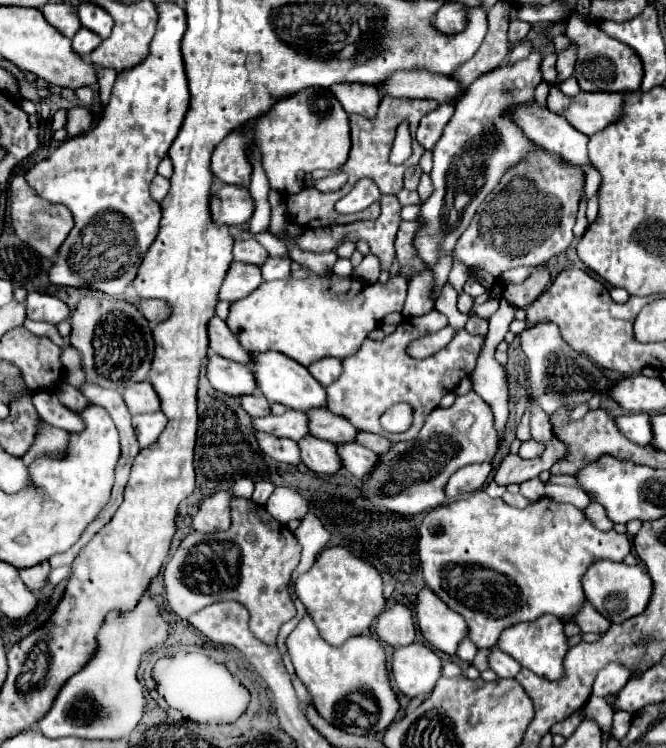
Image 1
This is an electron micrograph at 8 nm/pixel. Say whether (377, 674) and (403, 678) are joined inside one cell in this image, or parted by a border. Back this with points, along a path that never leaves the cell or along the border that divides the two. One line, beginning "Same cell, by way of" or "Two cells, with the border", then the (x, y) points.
Two cells, with the border (389, 656), (390, 678), (392, 678), (392, 686), (394, 686), (394, 690), (398, 693), (399, 696)

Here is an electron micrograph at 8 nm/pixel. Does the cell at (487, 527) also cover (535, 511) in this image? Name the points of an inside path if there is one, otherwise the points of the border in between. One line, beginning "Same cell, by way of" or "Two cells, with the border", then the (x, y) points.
Same cell, by way of (497, 534)

